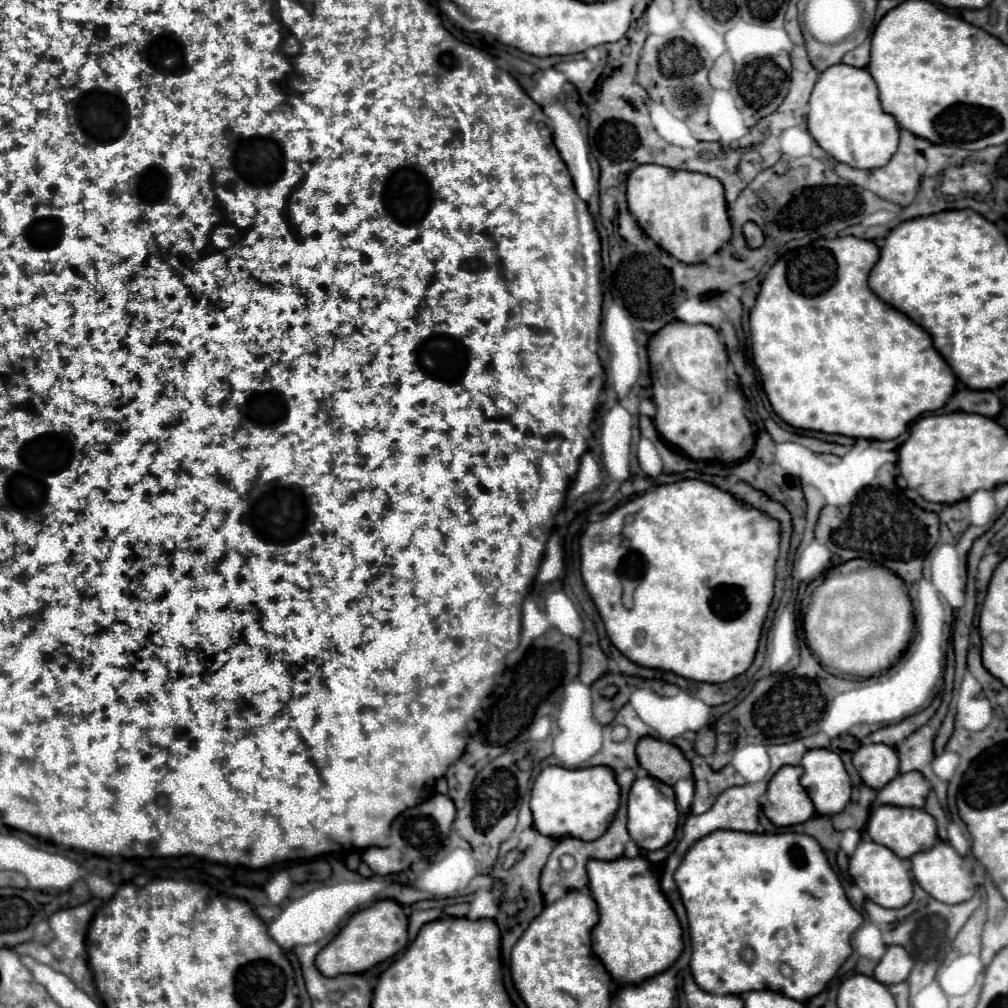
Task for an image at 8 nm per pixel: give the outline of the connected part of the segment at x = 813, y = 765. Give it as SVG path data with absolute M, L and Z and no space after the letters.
M811 750L807 752L807 756L803 756L801 766L805 770L805 774L801 776L801 786L807 790L817 814L819 816L841 814L851 800L851 780L841 758L831 750Z

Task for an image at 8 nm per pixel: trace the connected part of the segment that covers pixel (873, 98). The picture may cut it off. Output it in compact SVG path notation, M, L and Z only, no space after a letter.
M835 64L821 72L809 98L807 128L829 156L851 168L881 168L899 146L899 126L881 110L871 74L847 64Z

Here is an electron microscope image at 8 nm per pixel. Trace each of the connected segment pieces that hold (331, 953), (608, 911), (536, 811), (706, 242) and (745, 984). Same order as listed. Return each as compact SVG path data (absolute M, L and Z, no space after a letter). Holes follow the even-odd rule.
M381 900L373 906L355 912L341 932L317 954L315 966L323 976L341 976L341 974L363 974L377 966L379 962L389 960L407 946L407 916L403 908L393 900Z
M641 856L633 860L615 860L615 864L591 860L591 864L587 864L587 874L591 896L599 908L599 922L591 932L591 952L601 960L611 978L623 986L641 984L675 964L683 950L681 926L659 888L651 864Z
M547 766L537 776L531 790L533 826L547 838L577 838L593 842L605 834L619 808L619 786L611 768L579 768L567 770Z
M643 164L627 180L627 204L641 230L683 264L705 262L731 238L723 186L719 180L699 172Z
M715 832L715 836L699 840L683 856L675 872L675 882L689 918L693 948L691 974L699 988L711 994L739 996L753 990L773 990L805 1002L821 994L841 964L851 956L851 936L863 922L863 916L845 898L843 886L821 846L807 834L743 836L743 832ZM747 948L753 950L753 960L745 960Z

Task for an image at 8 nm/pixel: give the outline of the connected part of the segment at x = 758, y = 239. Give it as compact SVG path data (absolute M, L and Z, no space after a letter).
M747 222L747 224L743 226L743 234L745 234L745 238L747 238L749 248L759 248L759 246L763 246L765 236L763 236L763 230L761 230L755 222Z

